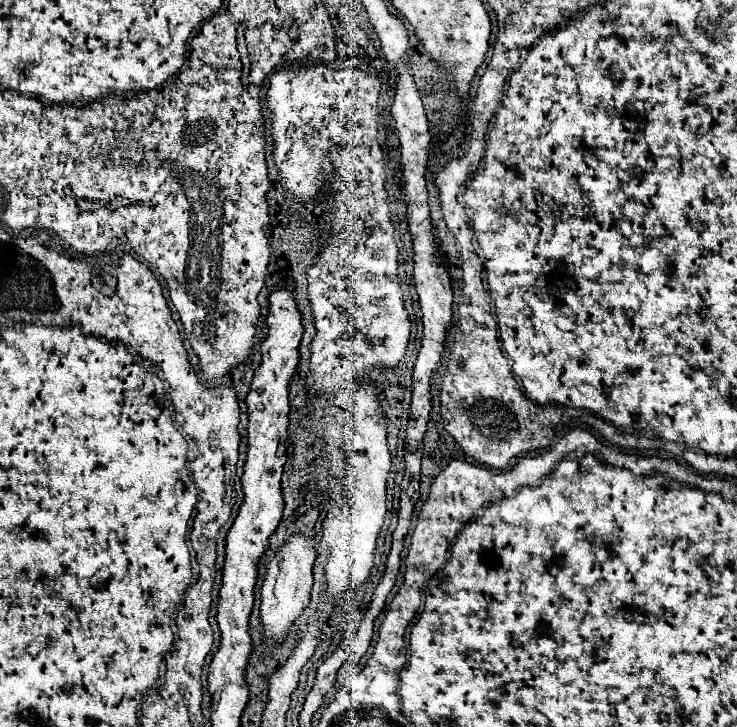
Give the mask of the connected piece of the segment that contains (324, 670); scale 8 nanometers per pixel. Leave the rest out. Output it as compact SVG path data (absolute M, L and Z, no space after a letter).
M333 652L319 668L317 668L317 678L315 678L315 710L323 704L323 696L333 688L337 670L347 662L351 652Z

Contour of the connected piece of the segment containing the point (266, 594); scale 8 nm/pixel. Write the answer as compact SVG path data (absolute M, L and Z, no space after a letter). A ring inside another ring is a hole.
M293 534L267 562L265 582L261 586L261 600L263 600L261 602L261 624L263 624L267 640L281 642L283 636L289 632L291 624L309 604L309 594L311 594L311 584L313 584L313 562L317 558L317 552L313 546L315 546L313 538Z

